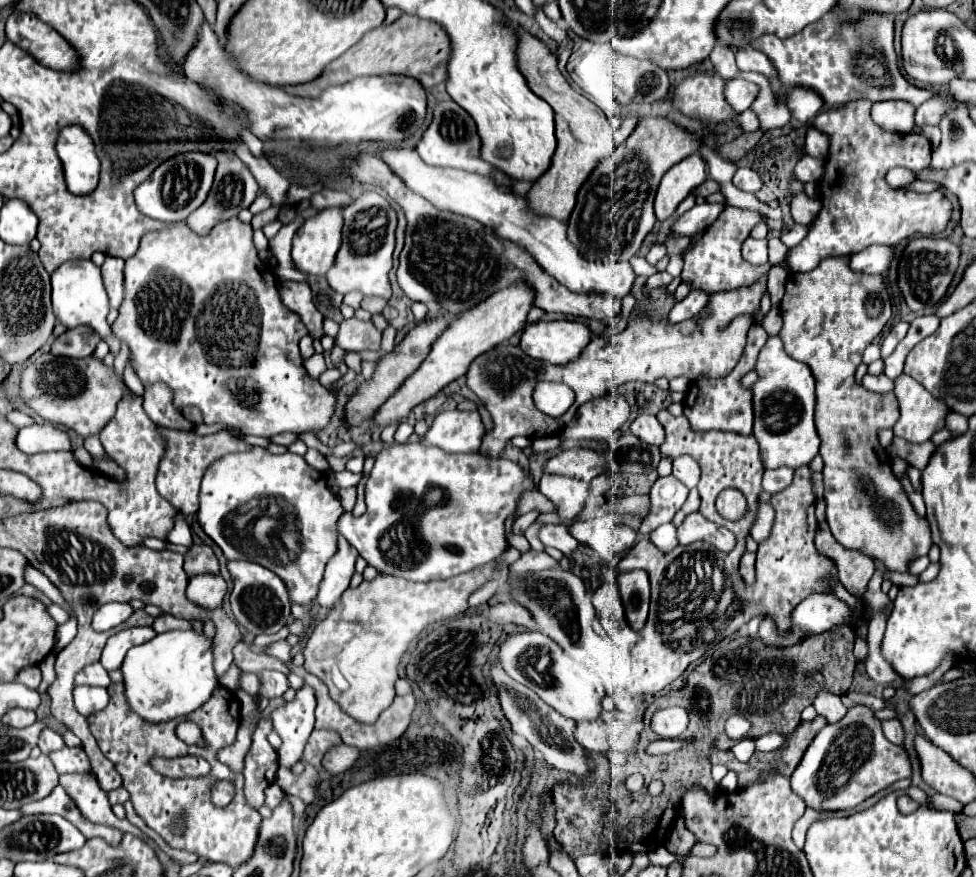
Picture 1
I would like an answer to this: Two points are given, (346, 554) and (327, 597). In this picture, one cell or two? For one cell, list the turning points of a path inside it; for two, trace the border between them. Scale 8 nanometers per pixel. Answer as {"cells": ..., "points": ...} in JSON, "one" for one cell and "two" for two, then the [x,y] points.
{"cells":"one","points":[[334,575]]}

